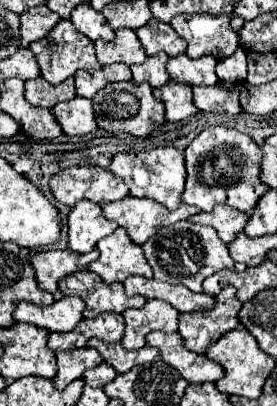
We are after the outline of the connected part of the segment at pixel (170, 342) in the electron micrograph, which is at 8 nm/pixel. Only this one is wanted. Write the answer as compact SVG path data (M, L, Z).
M150 332L146 336L148 346L156 346L160 356L166 364L176 368L184 380L188 382L216 382L222 378L222 366L208 360L206 356L194 354L182 346L182 338L178 332L164 334L164 332Z

